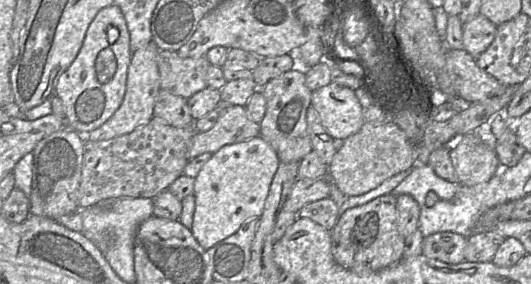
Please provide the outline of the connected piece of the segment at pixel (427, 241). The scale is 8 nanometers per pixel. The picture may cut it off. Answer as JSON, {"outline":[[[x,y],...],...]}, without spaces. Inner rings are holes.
{"outline":[[[453,232],[434,233],[423,238],[422,254],[449,264],[465,261],[467,238]]]}

